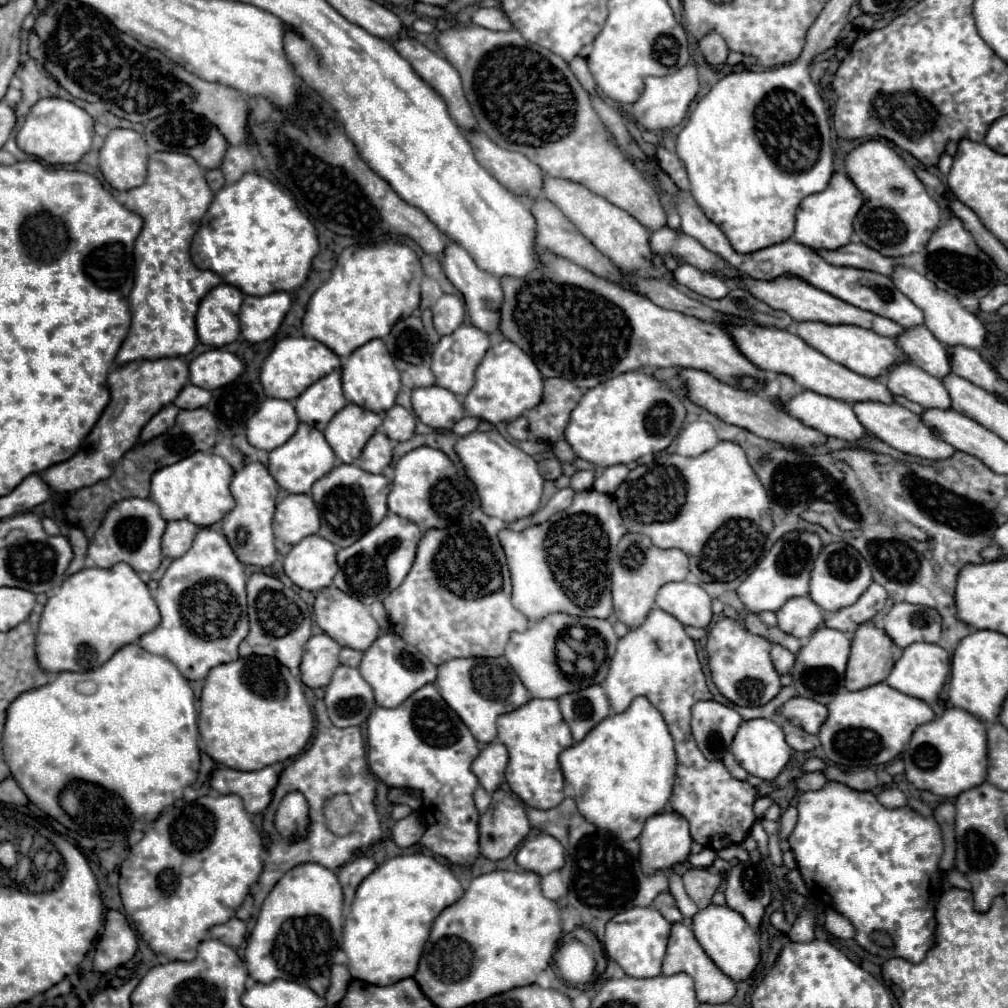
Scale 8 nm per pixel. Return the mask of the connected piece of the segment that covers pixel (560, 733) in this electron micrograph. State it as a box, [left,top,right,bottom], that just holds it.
[497,698,573,810]

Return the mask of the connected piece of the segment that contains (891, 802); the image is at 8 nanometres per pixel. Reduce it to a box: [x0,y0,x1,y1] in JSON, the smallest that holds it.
[877,788,909,808]

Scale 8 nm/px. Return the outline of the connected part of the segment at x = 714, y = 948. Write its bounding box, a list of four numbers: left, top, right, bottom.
[693,904,761,982]

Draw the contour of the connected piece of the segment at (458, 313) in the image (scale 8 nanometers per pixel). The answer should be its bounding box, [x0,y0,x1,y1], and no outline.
[431,294,465,336]

